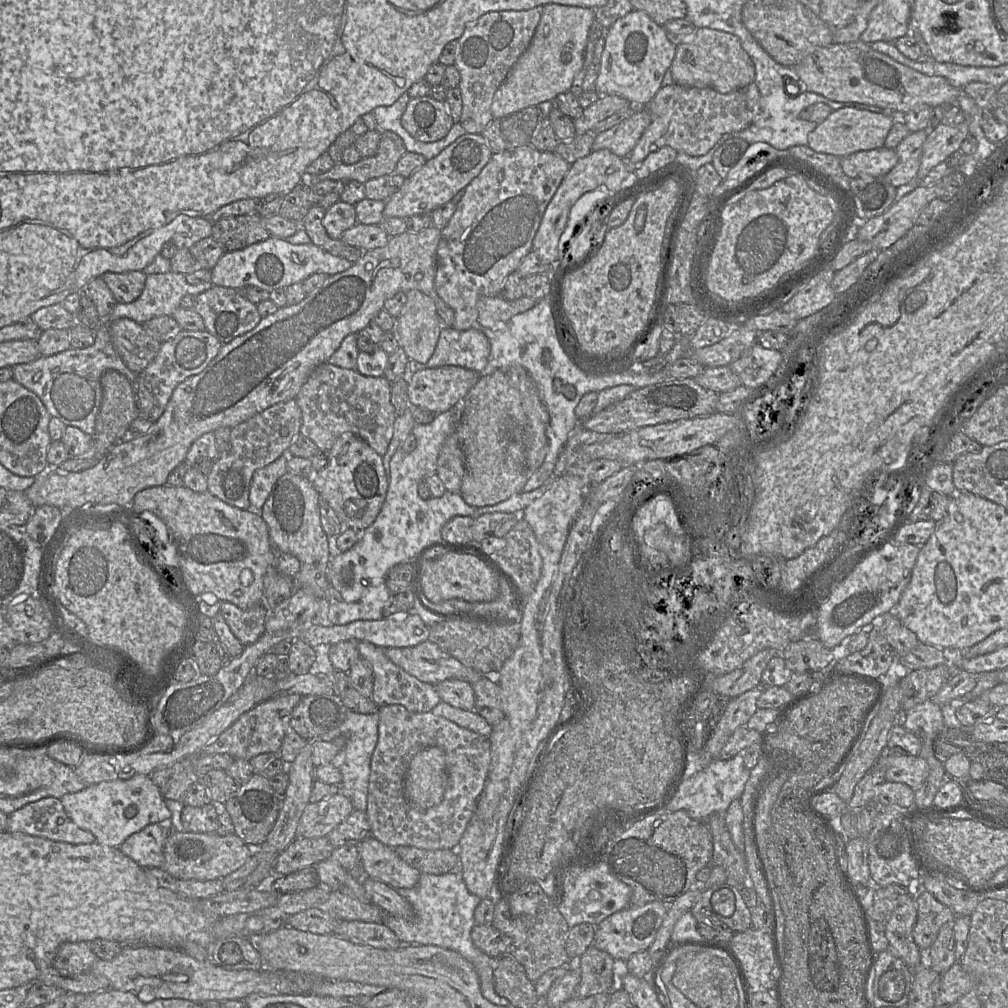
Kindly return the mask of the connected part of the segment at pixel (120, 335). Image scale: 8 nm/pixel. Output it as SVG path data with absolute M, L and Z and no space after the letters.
M121 318L109 324L112 344L125 365L137 375L157 356L161 342L143 324Z

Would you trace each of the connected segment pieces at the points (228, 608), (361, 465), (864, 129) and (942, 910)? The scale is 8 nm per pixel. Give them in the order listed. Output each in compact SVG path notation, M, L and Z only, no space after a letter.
M221 602L220 612L244 646L253 644L265 633L268 610L261 603L242 610L230 602Z
M351 432L341 434L327 454L327 465L318 472L313 473L312 483L321 500L324 500L333 509L342 526L361 533L374 522L387 494L388 480L383 458L366 441Z
M856 108L832 110L829 116L809 133L807 146L820 153L844 157L858 151L884 147L886 137L900 115L887 116Z
M923 890L915 898L917 919L912 936L922 952L926 952L935 941L940 928L949 921L955 921L955 913L939 902L930 892Z

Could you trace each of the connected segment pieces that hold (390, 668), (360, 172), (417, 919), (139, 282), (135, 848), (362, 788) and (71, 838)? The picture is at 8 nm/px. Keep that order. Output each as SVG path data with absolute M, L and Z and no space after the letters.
M366 641L356 643L359 656L368 661L373 669L373 689L371 700L377 707L397 704L404 706L413 713L431 711L441 699L435 689L435 685L421 682L402 668L394 664L384 653L383 649Z
M391 131L380 132L379 147L375 155L361 158L354 164L335 164L330 170L318 175L307 175L303 183L318 183L324 180L358 181L362 184L395 172L400 158L407 152L402 139Z
M462 872L445 874L421 874L418 883L412 888L396 889L413 909L413 917L404 919L385 915L383 924L399 938L403 945L435 945L459 953L472 964L480 979L482 996L489 1002L509 1007L510 1002L499 996L493 986L495 960L479 950L471 939L475 925L474 912L482 899L471 894L463 880Z
M144 271L105 273L100 276L119 303L130 303L142 293L147 274Z
M160 823L149 824L129 836L118 848L142 868L161 867L163 847L169 832Z
M377 711L365 716L355 715L354 717L346 718L344 723L315 739L330 741L337 736L346 738L344 748L332 759L331 764L342 775L339 792L343 793L351 801L354 810L366 811L367 808L370 762L378 740L378 725L379 714Z
M45 797L8 816L8 832L20 832L70 844L90 844L94 835L78 827L66 814L61 801Z

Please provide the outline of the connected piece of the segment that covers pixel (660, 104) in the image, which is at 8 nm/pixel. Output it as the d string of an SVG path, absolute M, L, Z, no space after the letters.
M755 82L722 94L710 87L688 87L673 83L662 86L646 106L651 123L626 159L628 172L634 170L652 152L670 146L677 152L702 156L711 150L725 134L746 129L760 113L760 92Z

